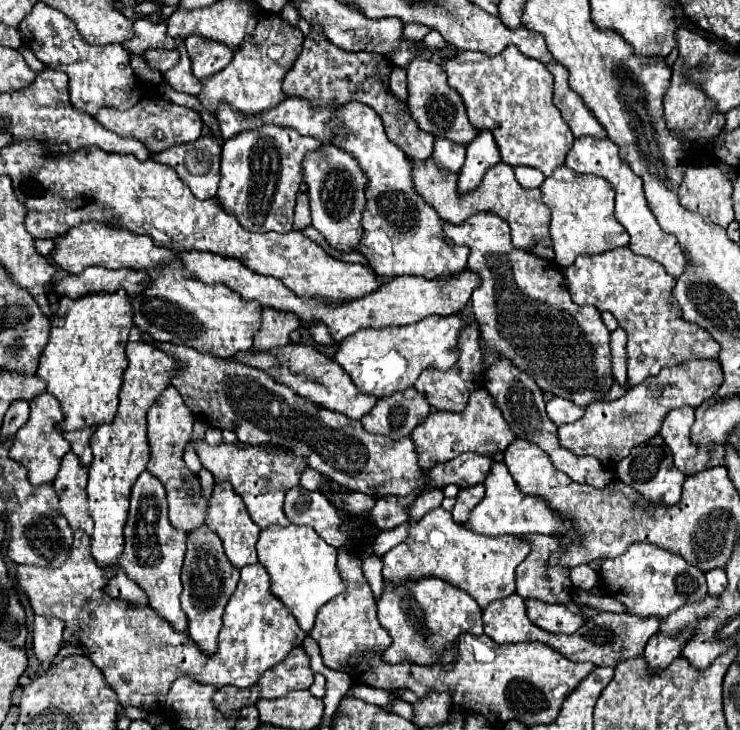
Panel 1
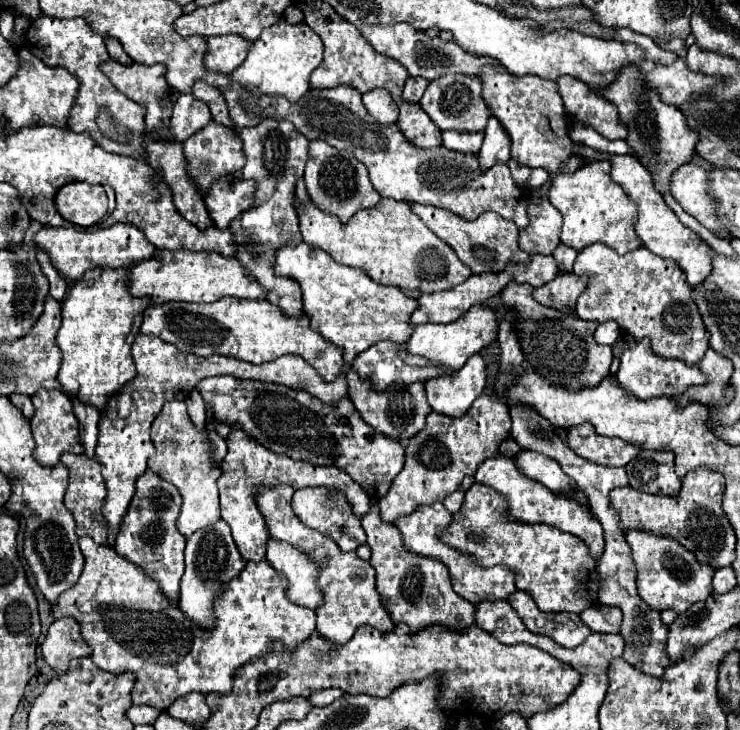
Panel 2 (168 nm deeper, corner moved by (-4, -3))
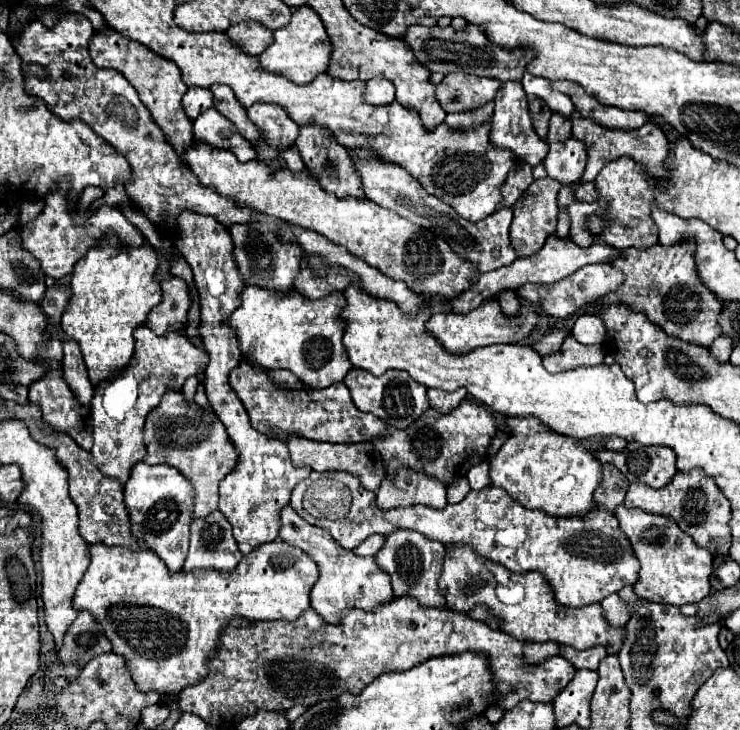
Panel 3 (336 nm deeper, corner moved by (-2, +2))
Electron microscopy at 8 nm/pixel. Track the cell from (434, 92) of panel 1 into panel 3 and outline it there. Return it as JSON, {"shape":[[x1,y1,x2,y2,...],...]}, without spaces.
{"shape":[[450,73,436,85,436,99,446,113,472,111,490,103,498,91,496,79,476,77,468,73]]}

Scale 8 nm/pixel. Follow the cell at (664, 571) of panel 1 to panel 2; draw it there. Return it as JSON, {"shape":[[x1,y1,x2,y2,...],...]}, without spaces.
{"shape":[[628,530,626,540,632,548,632,558,638,568,638,596,654,610,676,610,678,614,686,612,692,604,702,602,710,596,710,582,714,568,702,566,692,552,672,538,658,536,644,530]]}

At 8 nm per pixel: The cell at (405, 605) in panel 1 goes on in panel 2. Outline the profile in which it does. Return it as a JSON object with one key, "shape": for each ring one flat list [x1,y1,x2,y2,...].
{"shape":[[372,498,372,508,362,520,362,528,368,534,368,546,372,548,370,564,376,570,376,588,386,600,386,608,396,624,406,622,412,632,418,632,424,626,440,624,446,628,468,628,474,624,474,606,456,596,448,580,448,568,438,560,428,560,426,556,412,556,404,552,404,542,400,530,394,524,384,524,380,520,380,510,376,508,378,500]]}

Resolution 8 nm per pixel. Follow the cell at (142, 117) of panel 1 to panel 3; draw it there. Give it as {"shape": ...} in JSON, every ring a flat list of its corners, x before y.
{"shape":[[190,87,186,95,182,97,182,109,188,115,188,119,196,119,202,111,212,107,212,95,210,89,204,87]]}

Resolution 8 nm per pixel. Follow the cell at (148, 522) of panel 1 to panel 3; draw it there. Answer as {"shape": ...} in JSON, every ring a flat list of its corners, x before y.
{"shape":[[144,461,136,463,128,483,124,485,124,503,130,515,130,533,138,541,144,541,146,547,166,563,170,573,182,571,188,553,194,489,180,471,170,465,148,465]]}

